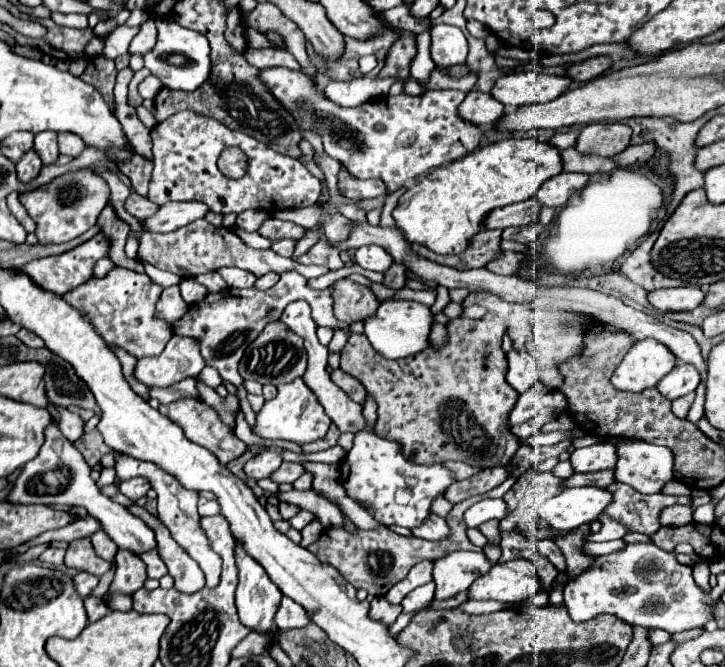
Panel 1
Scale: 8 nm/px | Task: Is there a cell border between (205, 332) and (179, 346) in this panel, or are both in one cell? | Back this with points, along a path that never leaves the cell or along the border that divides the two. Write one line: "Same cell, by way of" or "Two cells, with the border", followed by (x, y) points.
Two cells, with the border (174, 334), (188, 336), (188, 338), (198, 339), (198, 344), (201, 346), (201, 355), (202, 358), (205, 360), (206, 365)

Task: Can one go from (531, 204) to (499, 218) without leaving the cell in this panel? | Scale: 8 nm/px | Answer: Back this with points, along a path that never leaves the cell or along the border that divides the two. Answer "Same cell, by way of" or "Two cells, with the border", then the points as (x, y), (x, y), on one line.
Same cell, by way of (514, 209)

